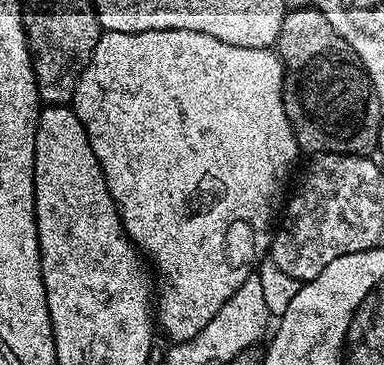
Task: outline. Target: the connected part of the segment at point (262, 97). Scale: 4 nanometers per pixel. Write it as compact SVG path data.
M150 30L149 32L113 32L100 33L97 44L93 48L93 56L89 64L81 72L77 80L73 99L75 115L87 133L89 144L93 148L93 156L101 164L101 172L105 176L105 184L119 209L119 217L123 219L123 230L130 238L135 249L146 256L159 269L157 278L157 326L172 339L172 343L188 342L217 312L221 312L221 304L229 300L245 284L245 280L258 267L269 246L269 231L276 225L277 215L284 201L283 189L287 186L287 173L301 157L299 141L289 124L289 116L285 116L283 103L283 62L274 49L237 48L237 44L225 44L213 36L205 36L201 32L188 30Z

